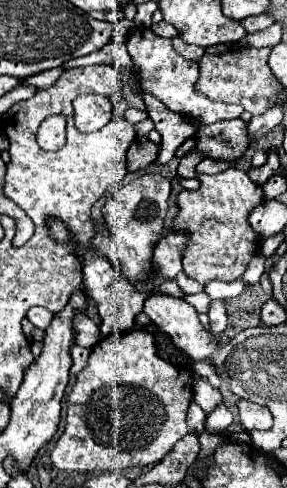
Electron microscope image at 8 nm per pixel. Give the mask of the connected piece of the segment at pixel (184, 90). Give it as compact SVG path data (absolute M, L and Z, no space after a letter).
M135 28L127 40L127 50L129 50L129 56L141 68L141 76L143 76L141 86L149 94L159 98L169 110L183 114L183 116L191 116L195 122L201 122L201 124L215 124L215 122L223 122L223 120L233 120L243 114L243 106L211 102L207 96L199 94L195 90L195 82L199 78L199 64L195 60L185 60L183 56L179 56L175 52L171 40L157 36L151 28Z

